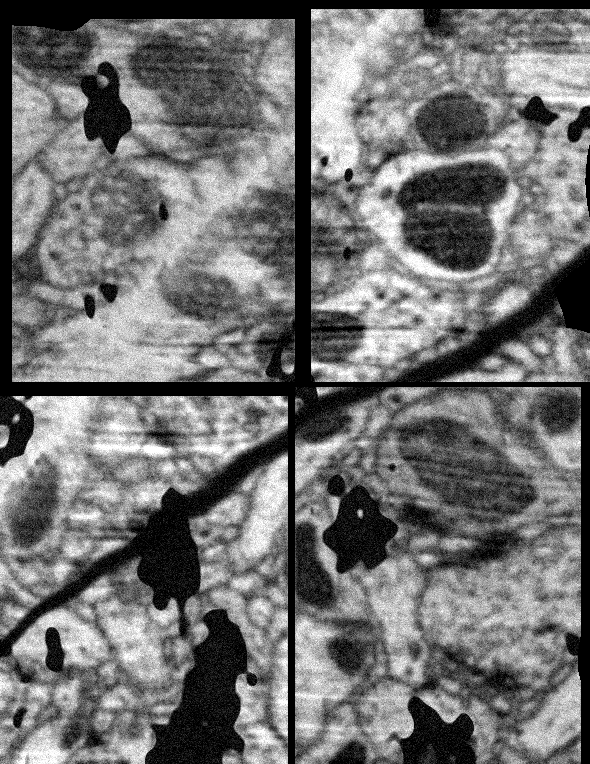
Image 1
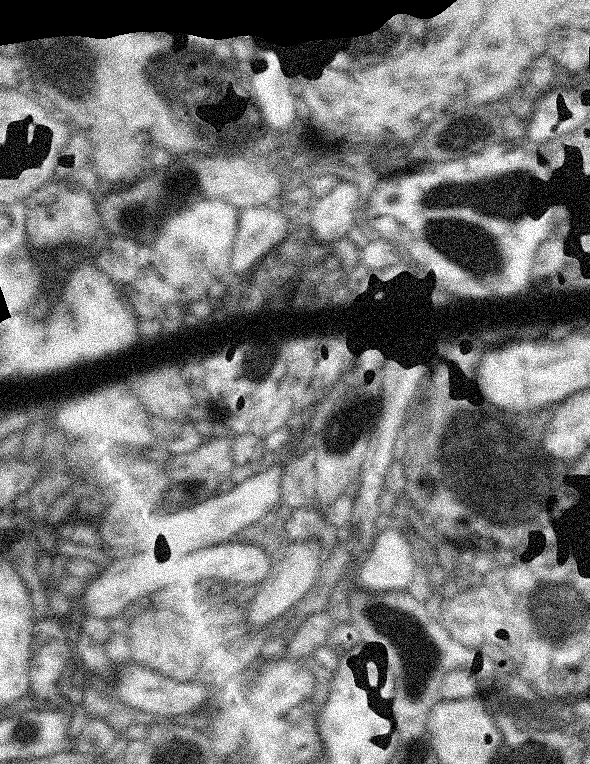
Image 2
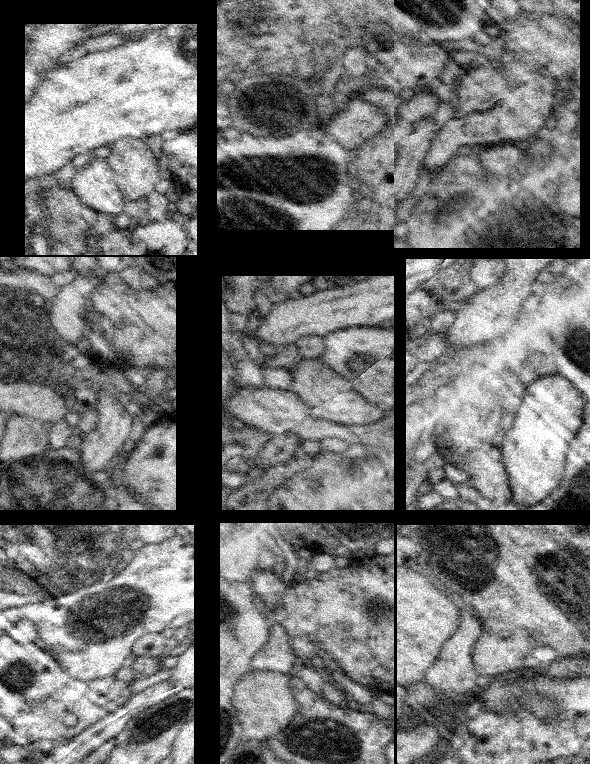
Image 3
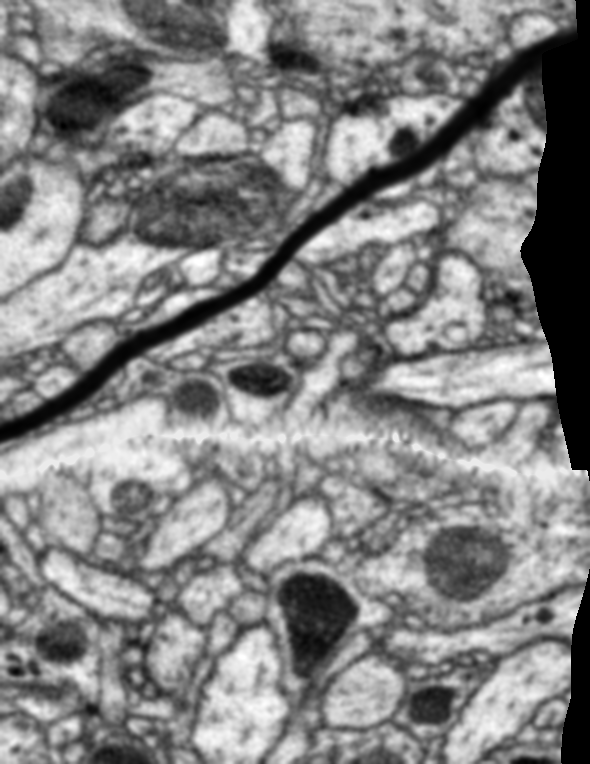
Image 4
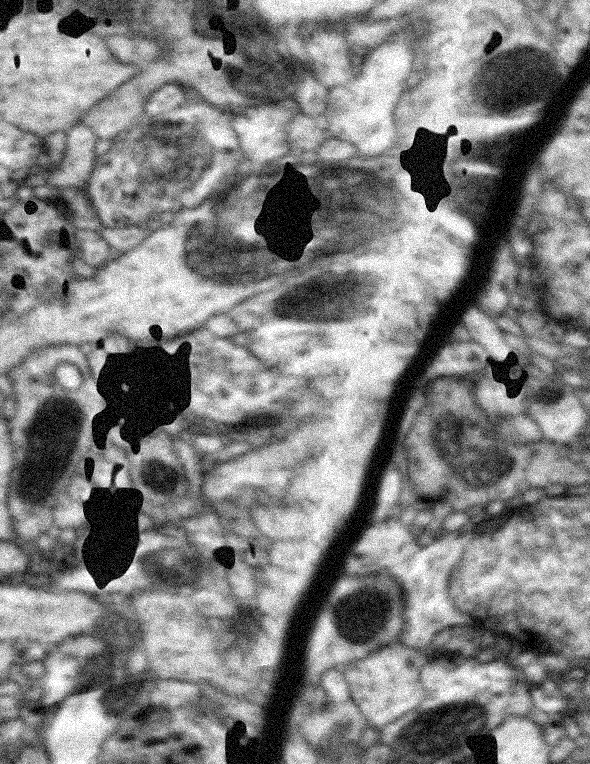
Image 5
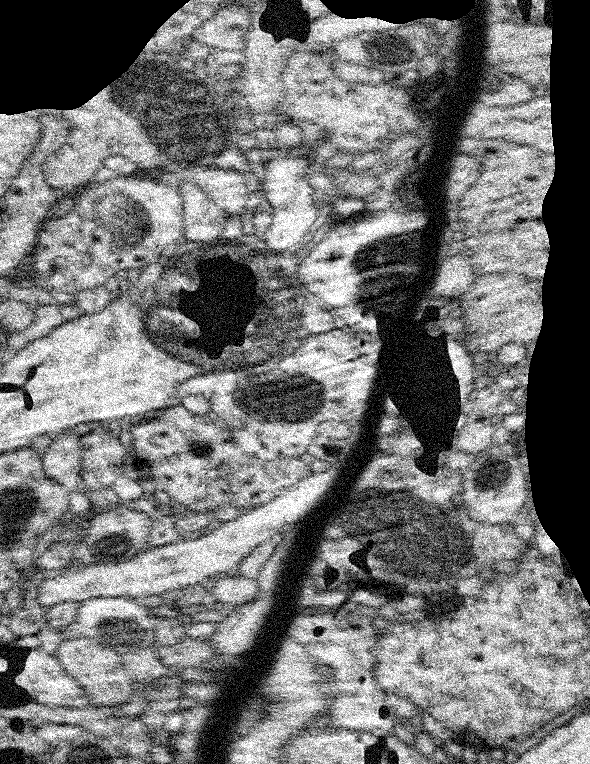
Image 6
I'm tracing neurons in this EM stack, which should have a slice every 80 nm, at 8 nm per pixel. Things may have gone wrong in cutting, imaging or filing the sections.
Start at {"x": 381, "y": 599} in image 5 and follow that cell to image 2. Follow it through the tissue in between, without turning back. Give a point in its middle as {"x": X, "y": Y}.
{"x": 357, "y": 721}

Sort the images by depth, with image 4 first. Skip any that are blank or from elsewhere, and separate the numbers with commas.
4, 2, 3, 6, 1, 5

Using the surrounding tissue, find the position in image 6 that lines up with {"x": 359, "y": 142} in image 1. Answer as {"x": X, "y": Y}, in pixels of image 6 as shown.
{"x": 317, "y": 204}

